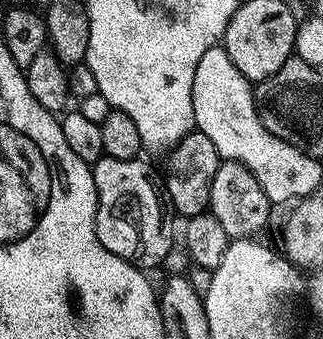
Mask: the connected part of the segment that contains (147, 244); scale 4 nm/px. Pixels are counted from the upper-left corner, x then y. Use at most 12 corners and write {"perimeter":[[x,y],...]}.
{"perimeter":[[143,159],[91,165],[98,242],[135,268],[168,256]]}

